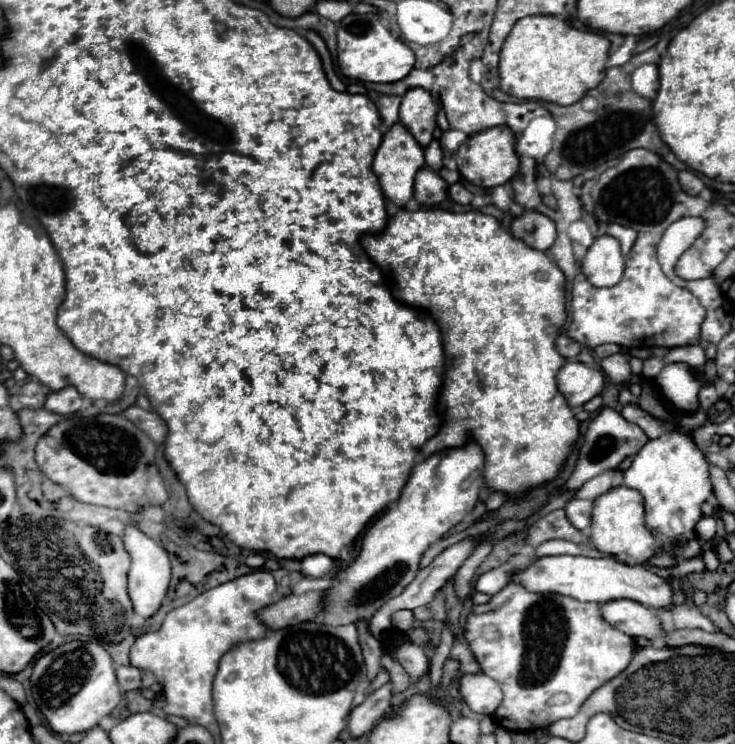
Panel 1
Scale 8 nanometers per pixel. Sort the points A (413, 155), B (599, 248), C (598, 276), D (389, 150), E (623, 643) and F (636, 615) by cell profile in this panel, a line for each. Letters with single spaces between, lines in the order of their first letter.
A D
B C
E
F

